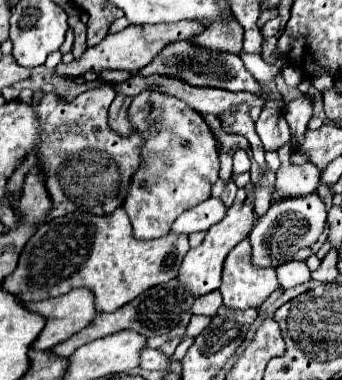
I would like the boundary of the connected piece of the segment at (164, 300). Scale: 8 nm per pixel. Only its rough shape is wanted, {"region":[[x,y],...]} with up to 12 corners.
{"region":[[178,279],[154,285],[112,313],[100,313],[52,353],[120,329],[146,337],[188,325],[194,295]]}

